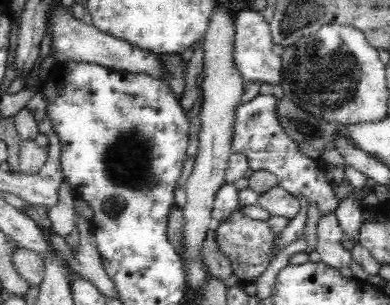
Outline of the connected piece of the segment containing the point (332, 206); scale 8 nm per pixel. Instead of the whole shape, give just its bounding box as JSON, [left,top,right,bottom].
[232,95,340,217]

